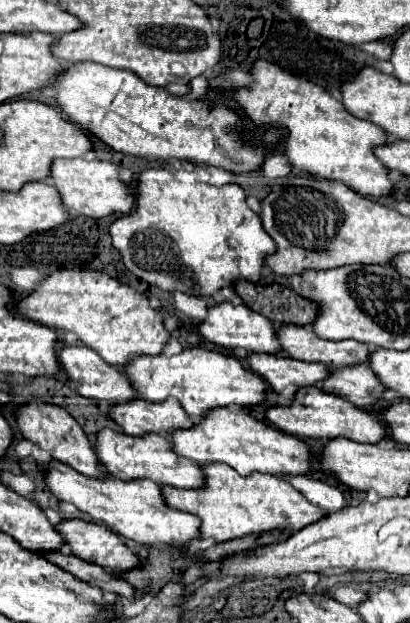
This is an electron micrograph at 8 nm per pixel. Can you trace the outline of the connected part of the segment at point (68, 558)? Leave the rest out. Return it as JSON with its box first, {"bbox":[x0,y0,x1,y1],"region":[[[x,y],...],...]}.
{"bbox":[41,550,135,600],"region":[[[51,550],[51,552],[41,552],[49,562],[57,564],[59,568],[67,570],[69,574],[73,574],[75,578],[83,580],[83,582],[89,582],[89,584],[95,584],[99,586],[101,590],[107,590],[107,592],[115,592],[127,600],[133,600],[135,598],[135,590],[133,586],[129,586],[129,582],[121,582],[119,578],[113,578],[113,574],[109,574],[107,570],[103,570],[101,566],[95,566],[91,562],[85,562],[73,554],[63,554],[63,552],[57,552],[57,550]]]}

